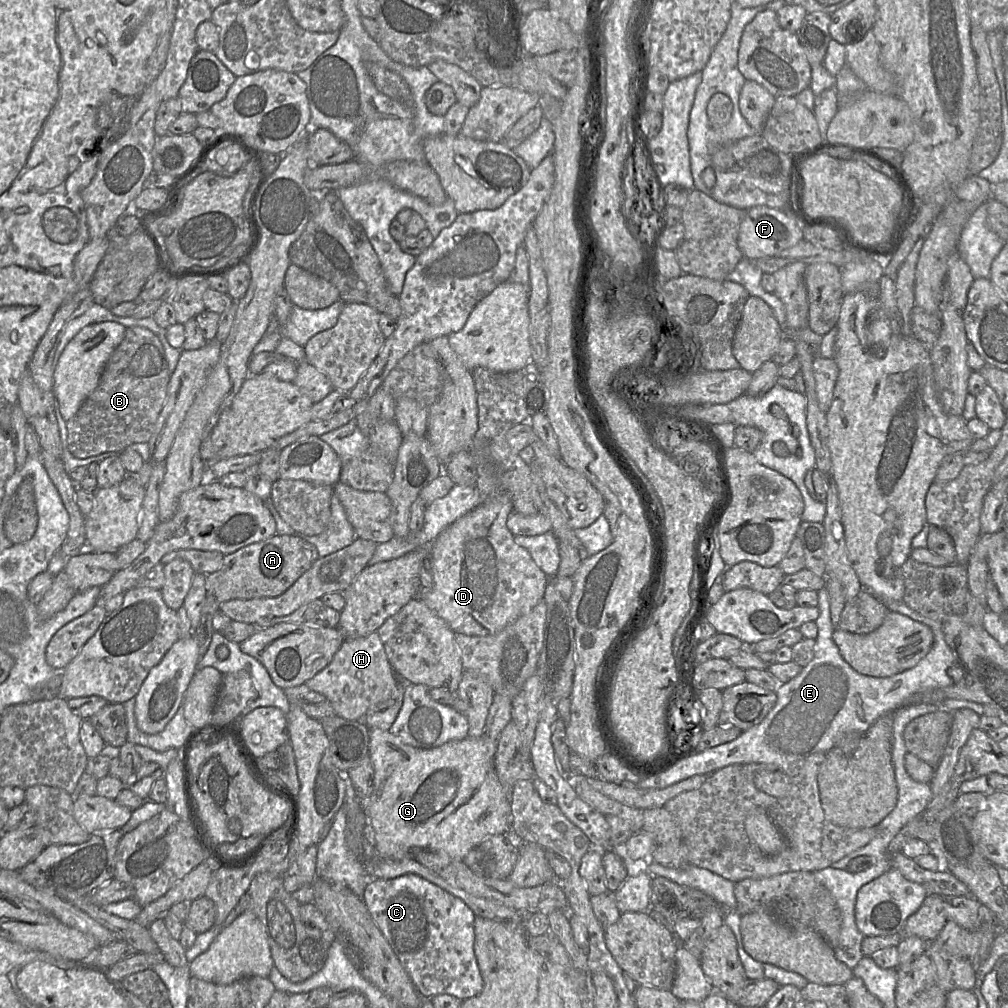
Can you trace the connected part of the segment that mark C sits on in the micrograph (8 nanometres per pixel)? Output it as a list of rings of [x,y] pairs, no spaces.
[[[415,874],[393,879],[370,879],[362,900],[420,996],[432,998],[449,994],[466,1000],[482,992],[483,978],[474,951],[475,914],[464,901]]]

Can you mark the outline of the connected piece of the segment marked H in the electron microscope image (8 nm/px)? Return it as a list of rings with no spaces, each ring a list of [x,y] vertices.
[[[377,631],[354,639],[344,639],[332,661],[306,681],[313,691],[324,695],[335,714],[352,721],[362,721],[369,709],[383,710],[398,697],[399,678],[392,668]]]

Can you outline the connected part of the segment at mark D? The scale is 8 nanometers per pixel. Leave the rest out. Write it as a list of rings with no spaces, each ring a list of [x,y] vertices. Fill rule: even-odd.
[[[508,494],[490,496],[444,529],[432,543],[433,585],[429,589],[421,588],[417,596],[456,634],[494,635],[543,600],[549,577],[537,566],[530,553],[515,542],[514,535],[508,530],[506,521],[512,512],[513,504]]]

